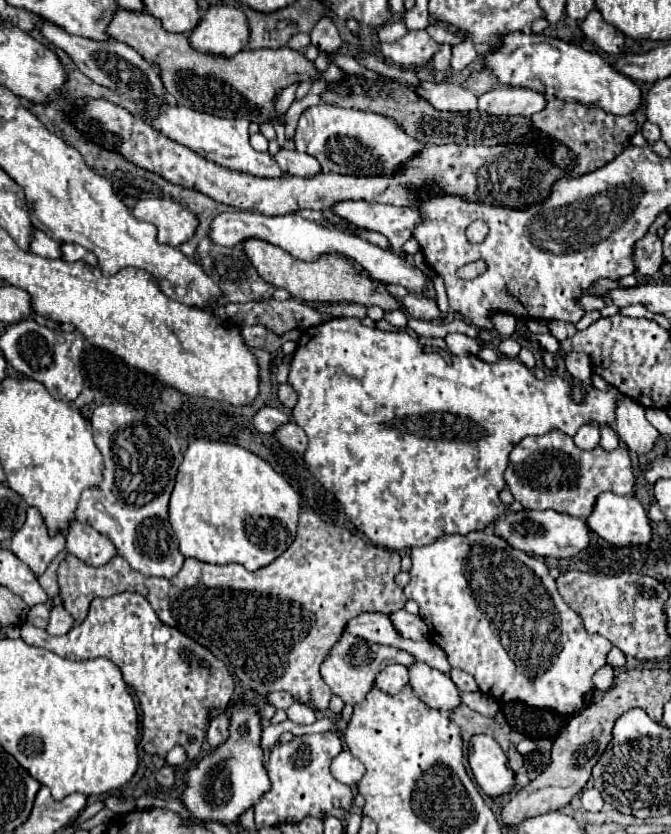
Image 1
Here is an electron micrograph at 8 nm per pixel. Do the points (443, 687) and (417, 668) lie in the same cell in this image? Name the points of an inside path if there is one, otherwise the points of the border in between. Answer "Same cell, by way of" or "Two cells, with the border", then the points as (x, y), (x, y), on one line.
Same cell, by way of (427, 689)

